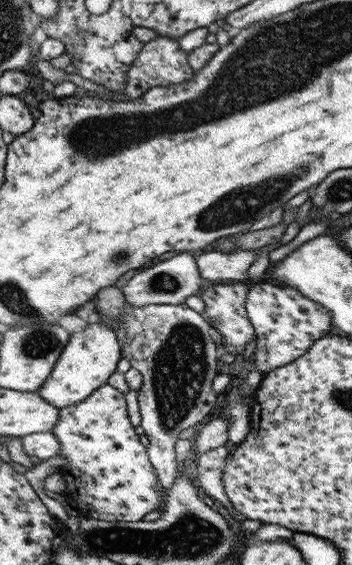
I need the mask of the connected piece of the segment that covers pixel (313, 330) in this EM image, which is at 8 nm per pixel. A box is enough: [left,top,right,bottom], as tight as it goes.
[245,284,333,376]

